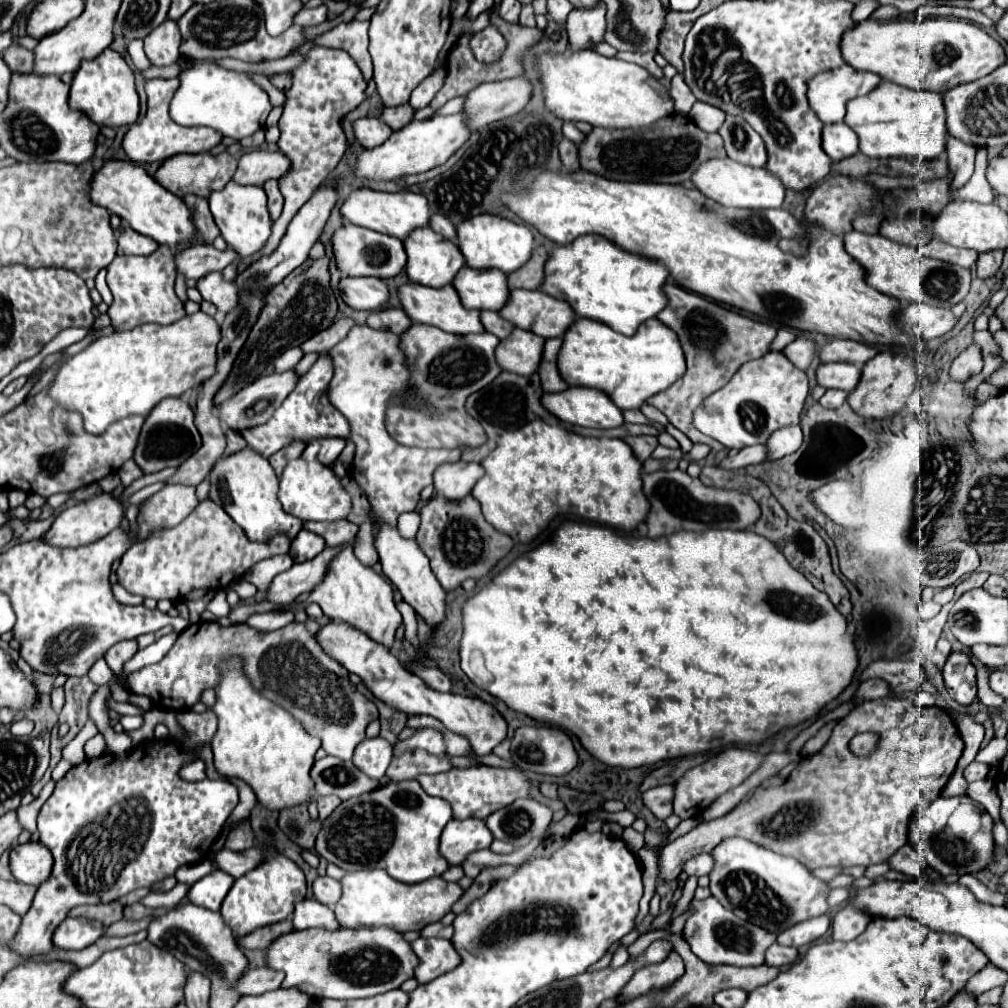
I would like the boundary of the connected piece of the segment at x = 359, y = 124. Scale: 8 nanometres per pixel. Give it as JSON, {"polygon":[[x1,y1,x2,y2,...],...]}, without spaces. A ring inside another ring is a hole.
{"polygon":[[359,118,353,124,355,130,355,138,363,148,377,148,379,144,383,144,389,136,391,136,391,128,385,126,385,122,381,122,379,118]]}

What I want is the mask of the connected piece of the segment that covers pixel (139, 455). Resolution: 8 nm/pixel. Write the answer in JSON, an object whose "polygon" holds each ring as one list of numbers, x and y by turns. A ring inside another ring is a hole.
{"polygon":[[165,398,145,418,145,424,137,440,137,448,133,452,133,460,145,474,151,474,163,468,177,468,193,452,197,452,199,446,201,446,201,436,193,424,191,406,183,398]]}

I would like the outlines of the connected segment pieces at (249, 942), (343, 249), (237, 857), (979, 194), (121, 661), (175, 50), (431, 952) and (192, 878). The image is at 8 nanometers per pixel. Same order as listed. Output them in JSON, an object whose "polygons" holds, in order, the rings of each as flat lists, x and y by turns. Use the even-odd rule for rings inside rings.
{"polygons":[[[289,920,265,926,265,928,257,928,255,932,239,938,239,946,249,948,249,950,265,950,269,948,269,944,273,940,277,940,277,936,283,936,285,932,293,932,293,924,289,924]],[[343,224,331,236,331,248,335,256,335,264,343,276,375,276,375,278,391,278,397,276,407,262,403,242,399,238,379,234,375,230,365,230,355,224]],[[253,846,247,848,243,852,233,852,233,850,219,850,215,854,215,864,219,866,219,870,231,874,233,878,243,876,245,872,257,868,257,864,261,864,265,860,265,854]],[[977,148,975,156,975,174,971,180,957,192,957,198,961,200,973,200,973,202,985,202,991,204,995,202,995,192,991,190,987,178,985,178,985,168,987,168,987,148]],[[125,640,125,642,119,642,115,644,109,652,107,652,107,666,113,670,113,680,121,680,121,674,123,674,123,666,127,660,133,658,133,654,137,652,137,640]],[[165,20,145,36,145,54,155,66,169,66,179,58,181,34,175,20]],[[419,938,413,942,413,950,421,960,415,970,419,984,431,982,461,964,461,956,453,948,453,944,443,938]],[[203,860,203,862,197,862,197,864,189,864,189,866,179,868,175,876,177,876,179,882,193,884,193,882,197,882,199,878,203,878,209,872,213,872,213,862,211,860]]]}

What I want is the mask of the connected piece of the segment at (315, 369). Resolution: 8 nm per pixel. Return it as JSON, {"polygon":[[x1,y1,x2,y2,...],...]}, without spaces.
{"polygon":[[329,354,319,356,319,360,311,366,311,370,301,376,299,384,295,390,285,398,283,406,273,414,273,418,261,426,247,428,243,432,243,438,247,440,247,446,257,450,263,458,269,458,271,454,283,450,289,446,293,440,309,442,315,438,325,438,325,436,337,436,337,438,347,438,349,436,349,424,343,414,339,414,327,400,327,388,333,376,333,366]]}

